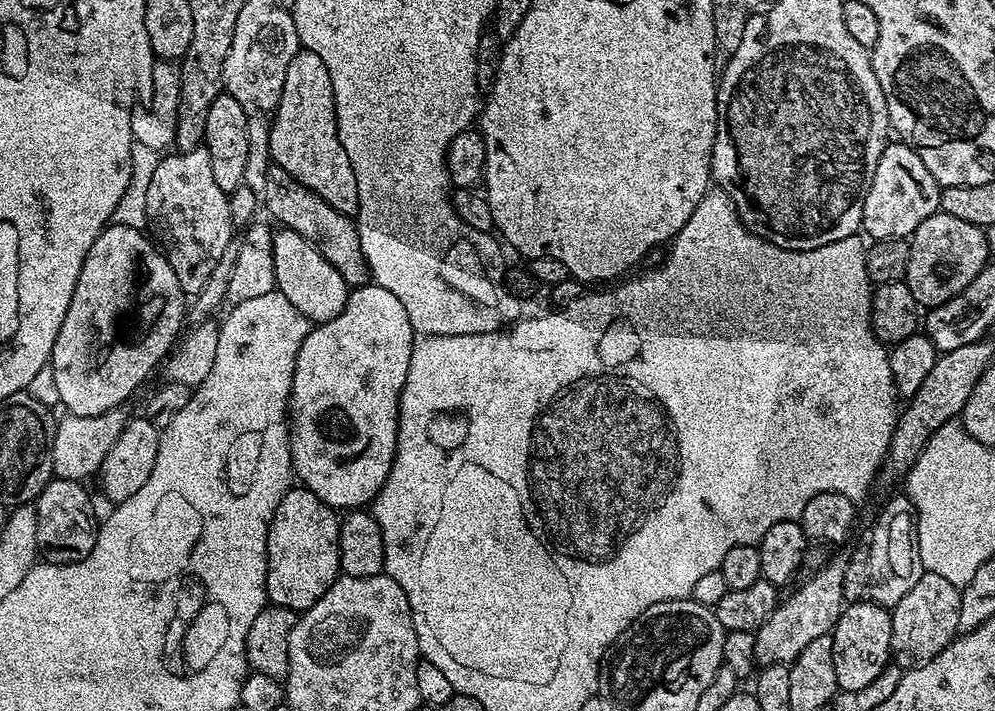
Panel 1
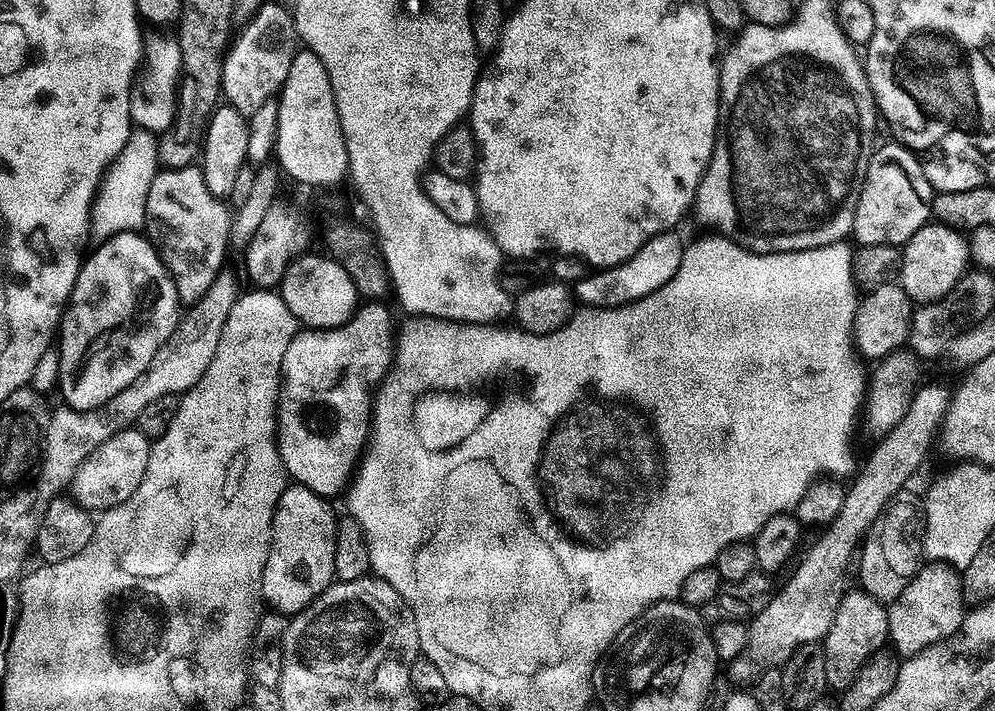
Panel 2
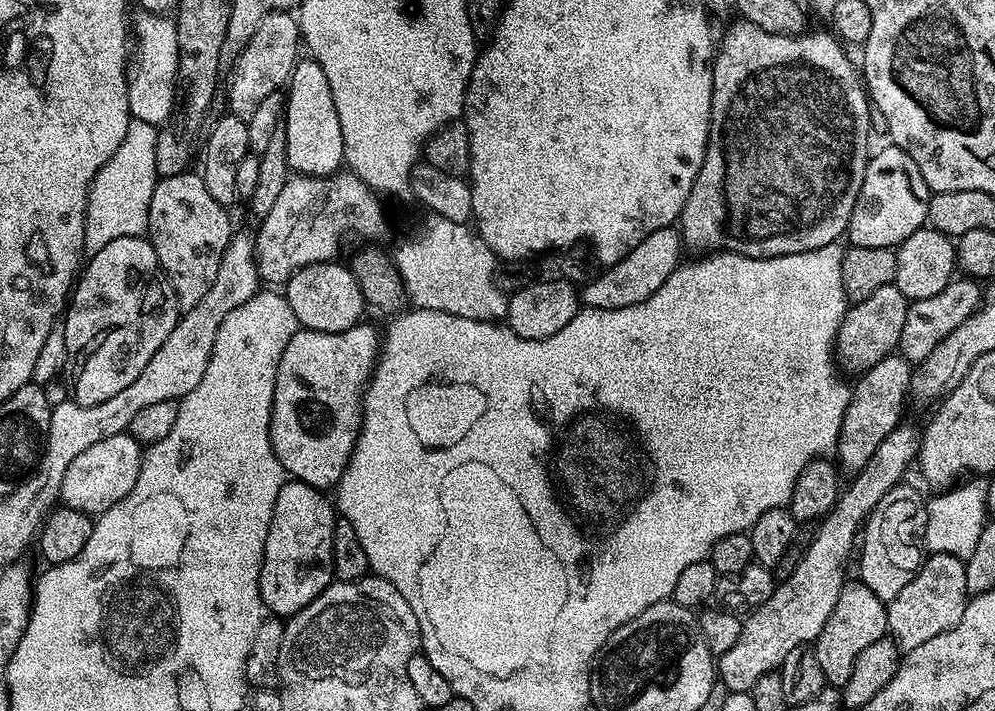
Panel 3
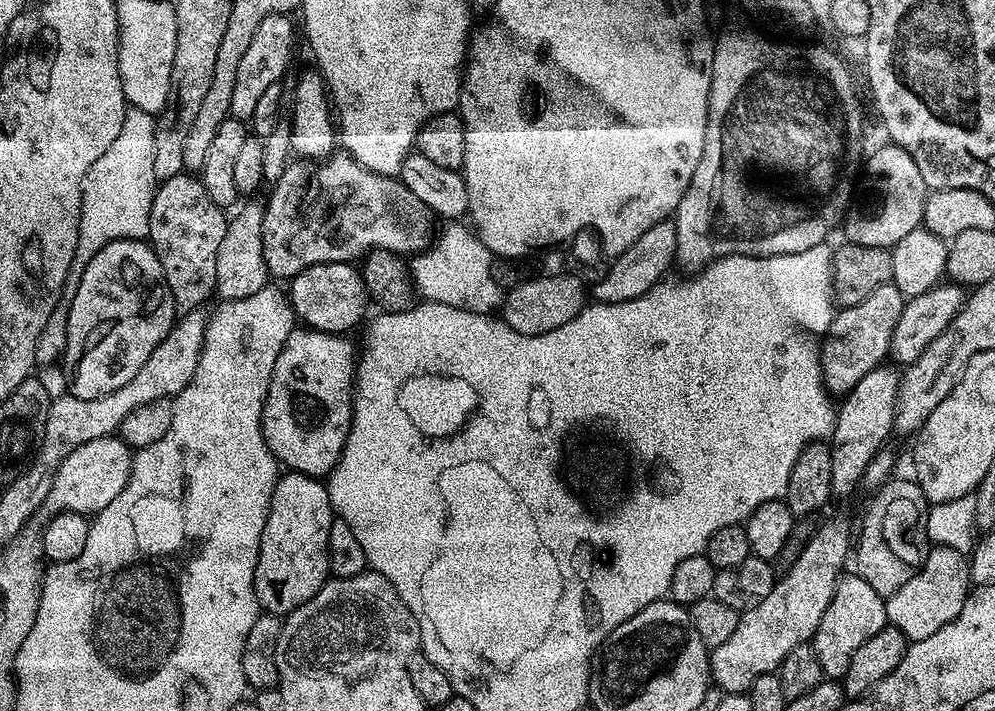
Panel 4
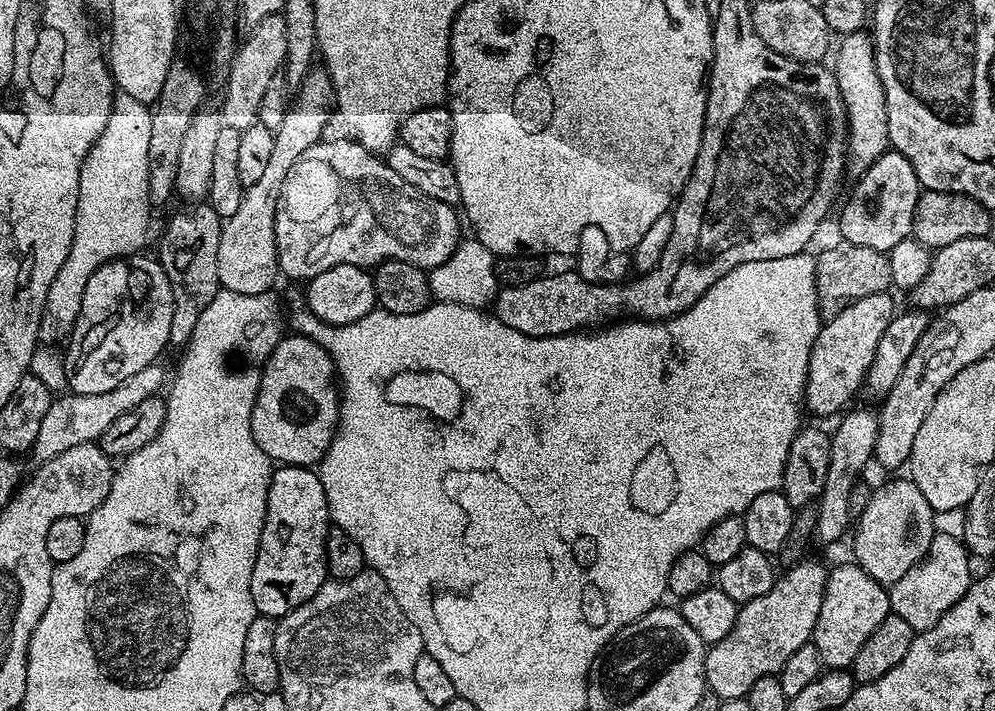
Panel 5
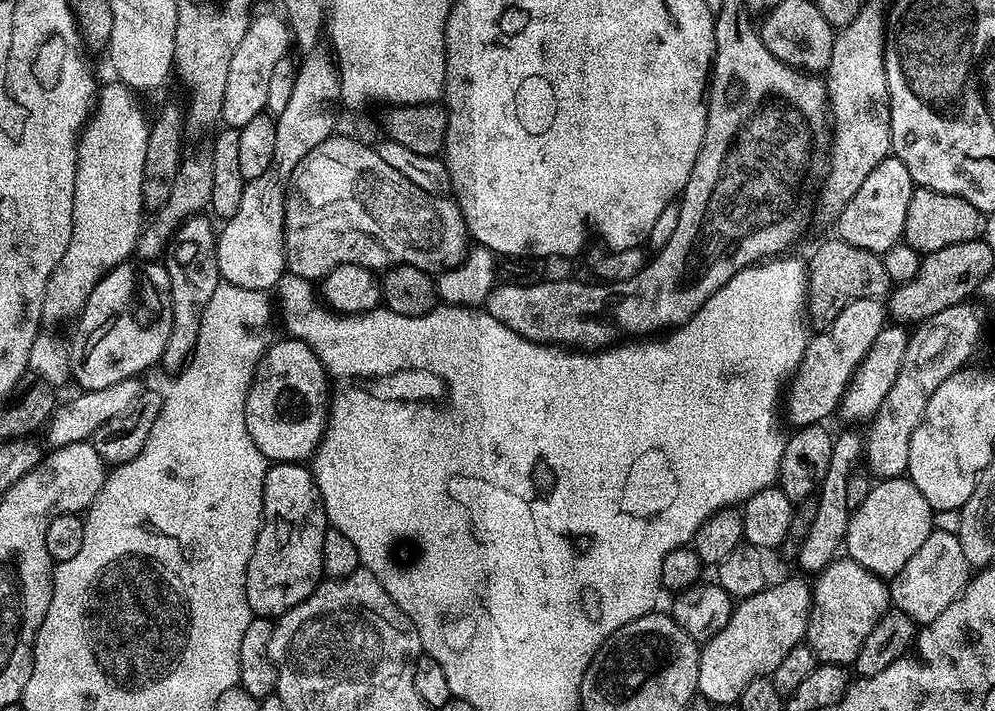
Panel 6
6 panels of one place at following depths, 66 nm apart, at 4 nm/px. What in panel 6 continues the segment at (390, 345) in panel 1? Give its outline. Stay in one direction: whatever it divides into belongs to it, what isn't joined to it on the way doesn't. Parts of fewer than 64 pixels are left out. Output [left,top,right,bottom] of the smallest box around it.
[246,340,330,462]

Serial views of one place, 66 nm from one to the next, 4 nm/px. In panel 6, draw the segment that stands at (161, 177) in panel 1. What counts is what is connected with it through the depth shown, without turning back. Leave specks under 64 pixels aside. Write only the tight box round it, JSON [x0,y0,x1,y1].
[162,215,220,374]

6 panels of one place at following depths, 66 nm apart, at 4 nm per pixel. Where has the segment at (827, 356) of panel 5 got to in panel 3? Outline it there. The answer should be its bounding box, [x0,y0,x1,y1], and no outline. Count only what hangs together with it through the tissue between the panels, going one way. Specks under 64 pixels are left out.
[834,282,909,374]

